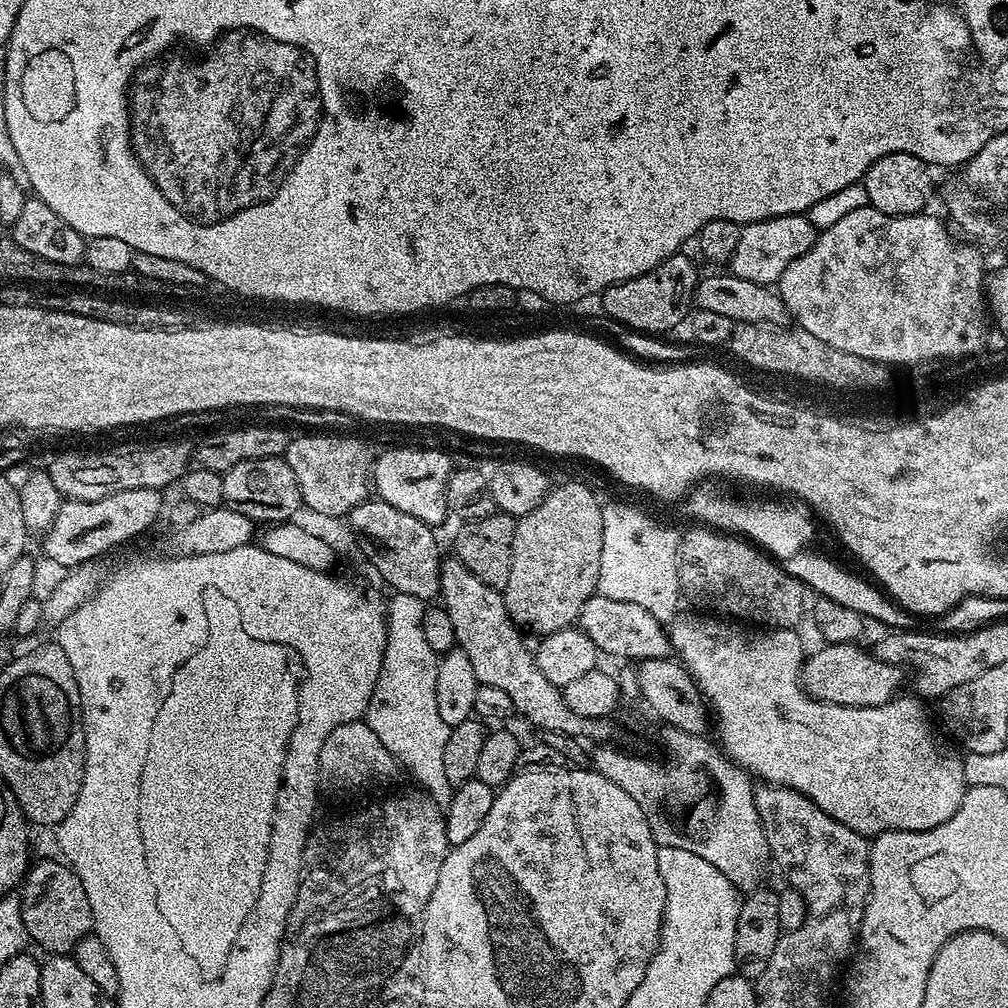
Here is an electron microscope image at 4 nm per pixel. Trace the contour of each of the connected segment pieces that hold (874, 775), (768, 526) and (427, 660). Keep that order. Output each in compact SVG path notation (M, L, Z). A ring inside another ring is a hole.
M715 614L696 615L700 616L677 615L676 619L671 621L670 624L670 639L675 655L686 671L692 675L693 680L704 692L705 699L713 708L714 732L716 728L717 736L715 736L715 739L718 741L719 747L724 755L737 767L753 774L757 779L765 780L767 783L781 784L784 788L798 790L804 796L813 800L826 814L830 814L835 820L842 822L842 826L850 826L850 830L854 830L858 835L865 838L875 838L881 836L884 832L930 830L934 826L942 826L942 822L954 818L958 806L962 806L962 798L966 791L964 761L960 756L956 757L952 753L953 745L951 743L948 743L949 745L944 744L943 738L936 736L936 728L932 725L927 710L919 704L921 701L915 695L912 695L912 697L900 694L897 695L896 699L885 704L879 704L876 708L847 708L846 706L816 700L804 691L804 685L800 683L800 672L804 668L806 651L804 652L804 644L800 641L799 631L790 628L761 630L756 626L747 628L739 623L729 622Z
M708 482L698 484L681 501L680 512L684 517L692 520L690 522L726 534L738 535L756 544L773 559L782 562L801 555L816 534L816 516L808 504L782 498L772 498L776 500L760 498L744 503L724 494L718 487L710 485L711 483Z
M401 592L391 595L392 602L386 608L386 623L388 625L387 645L384 647L383 662L379 668L379 677L376 679L375 690L372 691L371 700L364 715L364 721L376 734L392 756L409 766L416 776L417 784L424 789L442 810L446 810L452 797L453 785L446 778L443 755L446 741L449 737L451 725L441 719L436 705L436 674L439 657L436 652L427 645L423 637L422 618L424 617L425 601L415 598L412 594Z

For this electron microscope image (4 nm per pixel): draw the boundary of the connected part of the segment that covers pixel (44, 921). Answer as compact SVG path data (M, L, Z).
M40 860L37 864L35 861L25 872L18 895L27 939L45 948L45 953L68 954L83 936L93 931L92 911L90 898L86 898L86 886L82 886L78 874L67 863L56 860Z

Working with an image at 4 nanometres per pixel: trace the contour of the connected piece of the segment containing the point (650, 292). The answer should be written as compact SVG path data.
M683 251L676 252L654 266L654 270L605 288L603 315L636 332L668 334L664 332L679 329L693 311L696 283L702 278L701 273L696 273L695 262L684 255Z

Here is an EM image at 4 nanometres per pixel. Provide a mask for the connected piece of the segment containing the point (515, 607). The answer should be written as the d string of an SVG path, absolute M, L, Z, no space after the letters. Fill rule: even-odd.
M560 484L534 510L516 520L512 535L510 574L502 595L506 610L516 627L525 633L547 634L571 628L579 621L582 606L597 595L598 574L602 566L602 504L584 484Z

